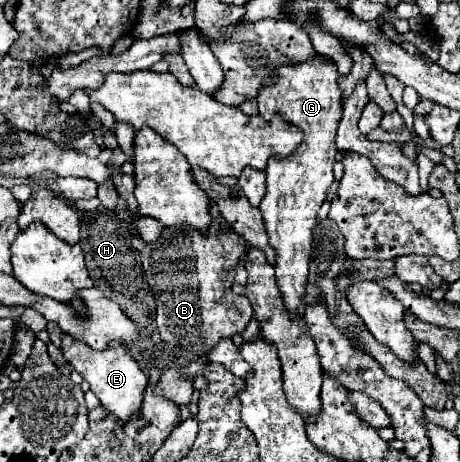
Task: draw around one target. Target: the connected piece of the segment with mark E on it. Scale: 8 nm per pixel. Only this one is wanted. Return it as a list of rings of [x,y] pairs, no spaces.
[[[64,333],[62,335],[62,353],[64,353],[64,359],[90,383],[90,389],[96,393],[96,397],[106,407],[106,411],[110,411],[112,415],[116,415],[122,421],[130,419],[134,413],[140,411],[142,395],[148,385],[146,383],[148,377],[142,373],[142,369],[138,367],[138,363],[132,359],[132,355],[126,351],[124,345],[110,343],[110,347],[106,347],[104,351],[96,351],[96,349],[88,347],[86,343],[80,343],[72,335]]]

